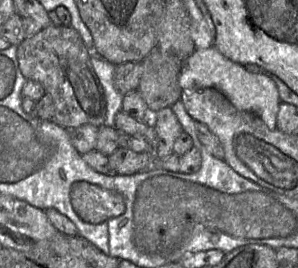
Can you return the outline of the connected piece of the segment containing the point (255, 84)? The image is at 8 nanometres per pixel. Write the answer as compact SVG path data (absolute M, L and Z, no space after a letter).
M215 46L196 49L185 62L178 82L183 90L216 88L237 109L256 114L270 129L276 129L276 118L281 103L276 84L267 76L252 72L244 65L230 60Z

